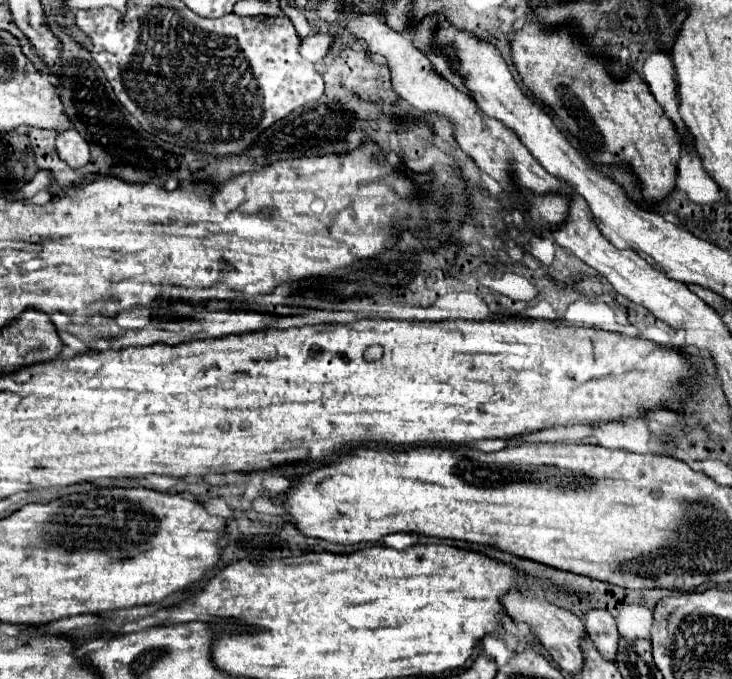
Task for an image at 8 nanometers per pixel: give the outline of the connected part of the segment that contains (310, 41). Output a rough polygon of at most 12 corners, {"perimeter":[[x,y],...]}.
{"perimeter":[[332,34],[302,38],[300,54],[320,62],[334,44]]}

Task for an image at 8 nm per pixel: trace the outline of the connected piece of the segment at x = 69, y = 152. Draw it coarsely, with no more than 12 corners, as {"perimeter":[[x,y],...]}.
{"perimeter":[[76,128],[56,136],[56,150],[72,168],[90,160],[88,142]]}

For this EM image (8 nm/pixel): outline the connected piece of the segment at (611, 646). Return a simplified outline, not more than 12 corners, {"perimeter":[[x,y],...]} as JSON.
{"perimeter":[[608,610],[586,614],[596,650],[616,662],[620,632]]}

